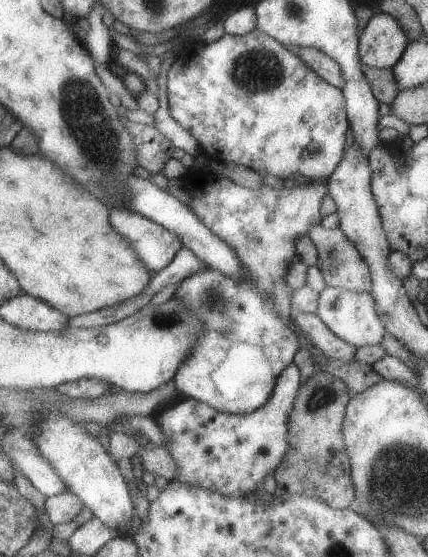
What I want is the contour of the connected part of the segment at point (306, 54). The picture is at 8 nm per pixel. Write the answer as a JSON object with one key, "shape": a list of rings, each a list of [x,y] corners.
{"shape":[[[289,47],[296,53],[319,77],[327,83],[342,90],[344,88],[344,73],[342,67],[328,53],[315,48]]]}

